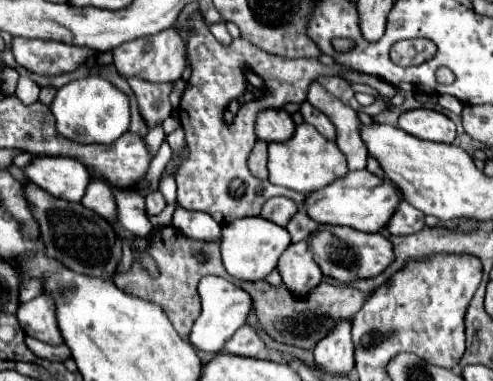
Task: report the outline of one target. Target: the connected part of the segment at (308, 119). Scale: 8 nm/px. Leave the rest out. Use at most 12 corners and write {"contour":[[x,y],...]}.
{"contour":[[307,101],[301,103],[305,123],[329,141],[337,139],[333,123]]}

